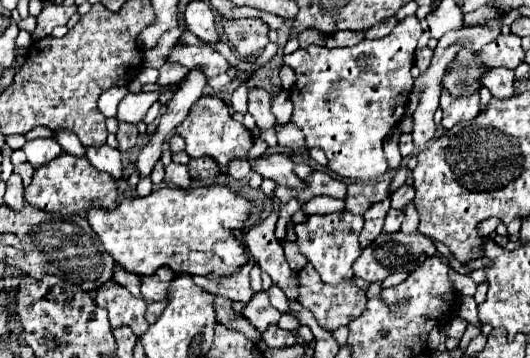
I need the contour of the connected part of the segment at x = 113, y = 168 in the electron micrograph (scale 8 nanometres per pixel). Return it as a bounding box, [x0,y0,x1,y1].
[85,144,123,178]

